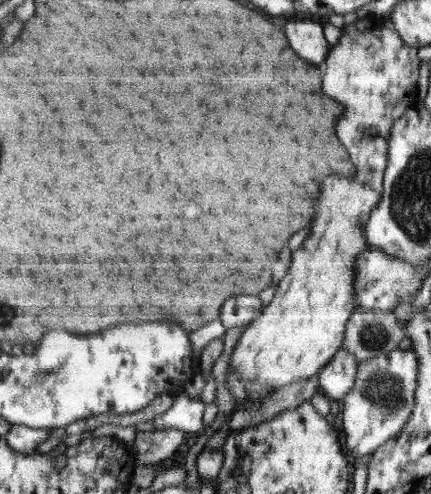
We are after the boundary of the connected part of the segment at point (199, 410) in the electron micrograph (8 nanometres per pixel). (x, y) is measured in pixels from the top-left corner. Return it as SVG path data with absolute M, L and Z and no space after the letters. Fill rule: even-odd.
M177 394L172 406L154 418L154 426L158 429L178 429L197 436L207 427L204 425L204 408L206 406L201 399Z

